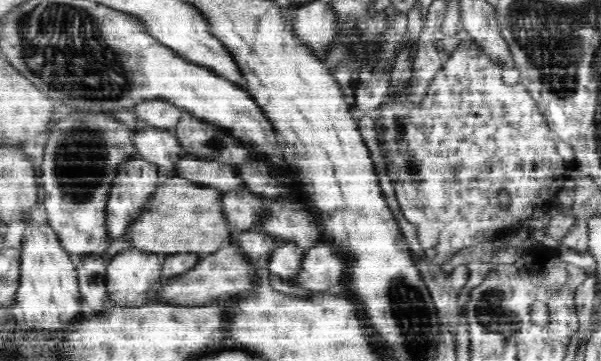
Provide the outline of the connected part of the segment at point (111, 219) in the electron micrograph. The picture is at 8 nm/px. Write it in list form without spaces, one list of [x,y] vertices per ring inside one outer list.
[[[128,160],[120,166],[120,174],[116,176],[116,186],[112,186],[112,202],[108,202],[108,230],[112,239],[124,239],[132,230],[134,220],[138,221],[140,214],[146,210],[152,194],[158,190],[158,172],[156,166],[146,160]]]

